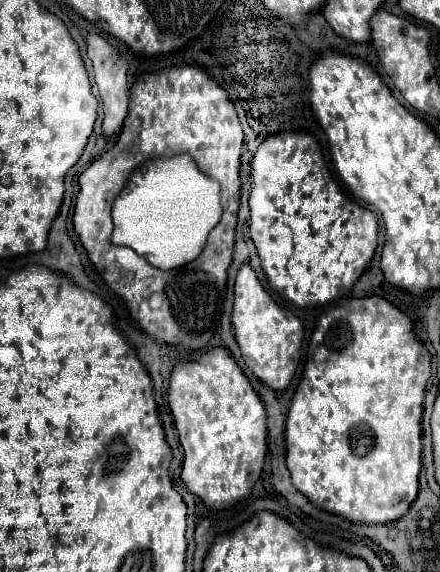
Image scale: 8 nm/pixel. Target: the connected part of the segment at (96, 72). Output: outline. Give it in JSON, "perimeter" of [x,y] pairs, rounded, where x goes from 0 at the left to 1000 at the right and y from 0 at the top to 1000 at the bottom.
{"perimeter":[[[216,56],[193,63],[193,77],[198,77],[198,98],[207,101],[207,112],[211,112],[211,133],[216,133],[230,175],[234,175],[234,196],[239,196],[234,234],[252,238],[275,227],[280,210],[289,203],[289,171],[293,171],[289,136],[284,136],[289,133],[289,108],[270,98],[266,84],[257,84],[234,63],[225,63]]]}

